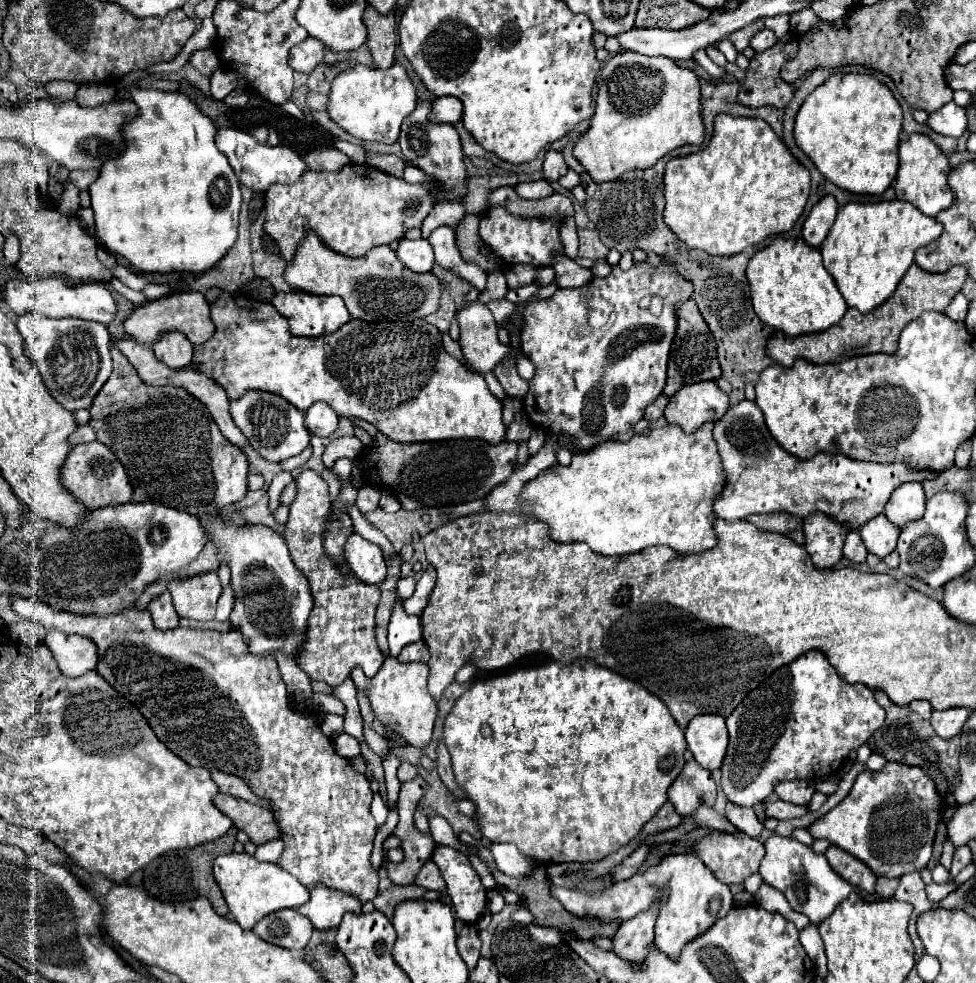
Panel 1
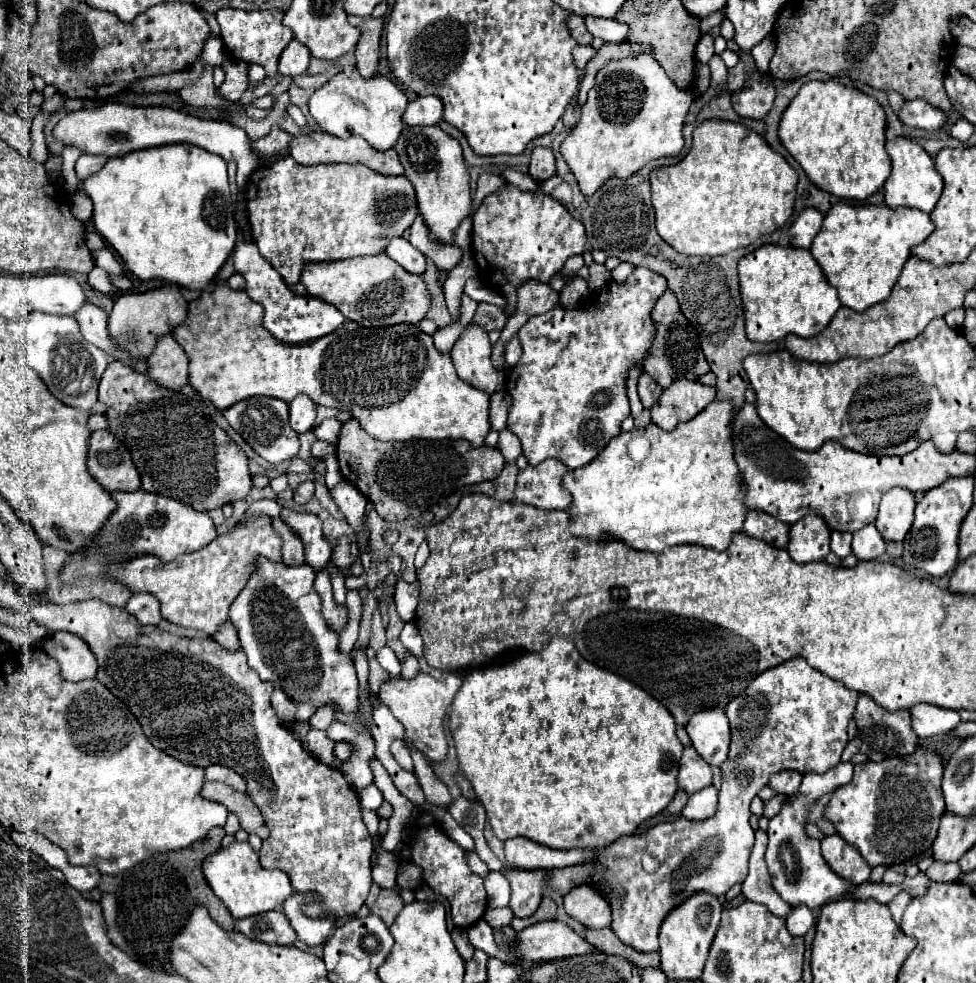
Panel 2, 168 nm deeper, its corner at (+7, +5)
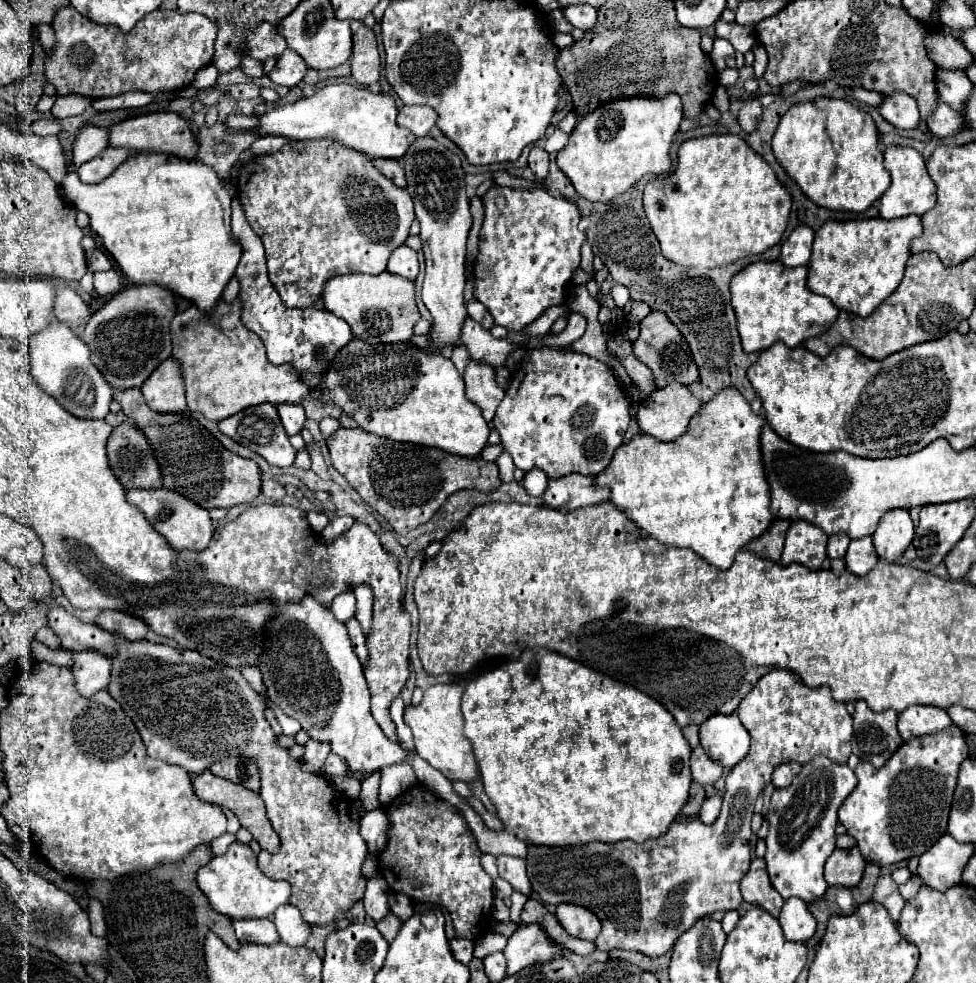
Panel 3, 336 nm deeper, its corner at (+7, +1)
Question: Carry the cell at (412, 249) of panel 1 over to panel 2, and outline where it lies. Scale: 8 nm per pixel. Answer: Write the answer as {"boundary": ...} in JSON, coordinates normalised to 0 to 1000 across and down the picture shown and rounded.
{"boundary":[[[404,242],[398,252],[395,258],[408,267],[412,273],[416,273],[422,279],[432,279],[436,273],[436,262],[430,254],[426,254],[416,242]]]}

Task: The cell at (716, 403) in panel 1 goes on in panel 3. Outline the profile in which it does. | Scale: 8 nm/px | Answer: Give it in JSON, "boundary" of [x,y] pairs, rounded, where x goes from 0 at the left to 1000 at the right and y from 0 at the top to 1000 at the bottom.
{"boundary":[[[695,389],[682,395],[670,397],[666,405],[660,405],[652,417],[652,429],[658,442],[672,448],[686,450],[703,437],[707,425],[715,419],[719,409],[707,401],[707,397]]]}

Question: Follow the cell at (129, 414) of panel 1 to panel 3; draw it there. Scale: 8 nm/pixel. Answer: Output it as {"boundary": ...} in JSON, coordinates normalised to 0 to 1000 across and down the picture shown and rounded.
{"boundary":[[[143,395],[137,397],[119,397],[117,407],[125,411],[125,419],[139,429],[139,433],[154,448],[156,458],[160,460],[168,496],[189,503],[207,517],[238,517],[242,513],[258,511],[266,503],[266,476],[260,468],[246,466],[232,458],[213,437],[209,437],[203,427],[193,421],[158,421],[145,409]]]}

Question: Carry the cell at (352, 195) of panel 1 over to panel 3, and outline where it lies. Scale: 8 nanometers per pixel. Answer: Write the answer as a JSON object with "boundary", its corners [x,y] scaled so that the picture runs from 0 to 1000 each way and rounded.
{"boundary":[[[324,140],[324,142],[307,142],[307,144],[299,144],[289,149],[289,153],[275,157],[275,159],[262,159],[254,165],[250,165],[246,169],[244,175],[244,201],[248,205],[248,212],[252,216],[252,224],[256,228],[256,232],[268,242],[270,252],[273,252],[273,269],[275,269],[275,281],[277,287],[281,289],[281,293],[285,295],[287,303],[291,305],[291,309],[295,313],[318,313],[324,305],[330,303],[332,299],[332,289],[336,287],[336,283],[348,281],[348,279],[361,279],[361,277],[371,277],[371,279],[391,279],[395,275],[395,267],[402,258],[404,252],[412,250],[420,238],[420,228],[426,222],[424,220],[424,210],[422,210],[422,201],[416,193],[404,189],[404,185],[400,185],[391,175],[387,175],[387,171],[381,167],[381,163],[357,149],[350,149],[348,144],[342,144],[340,140]]]}

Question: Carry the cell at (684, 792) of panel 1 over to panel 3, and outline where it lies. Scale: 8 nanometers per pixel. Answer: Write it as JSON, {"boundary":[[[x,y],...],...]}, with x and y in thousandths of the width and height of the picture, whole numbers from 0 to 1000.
{"boundary":[[[715,759],[715,761],[709,763],[707,781],[709,781],[711,793],[715,798],[719,798],[719,800],[738,793],[740,787],[742,787],[742,781],[736,779],[736,775],[732,775],[730,771],[725,771],[725,767],[719,763],[719,759]]]}

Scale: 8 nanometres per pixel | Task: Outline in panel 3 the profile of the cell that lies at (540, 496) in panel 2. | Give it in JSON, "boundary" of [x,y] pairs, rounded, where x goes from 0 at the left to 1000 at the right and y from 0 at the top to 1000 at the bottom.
{"boundary":[[[582,482],[572,488],[564,486],[555,507],[559,515],[578,521],[625,509],[625,496],[611,494],[609,486],[611,484],[596,484],[596,482]]]}

